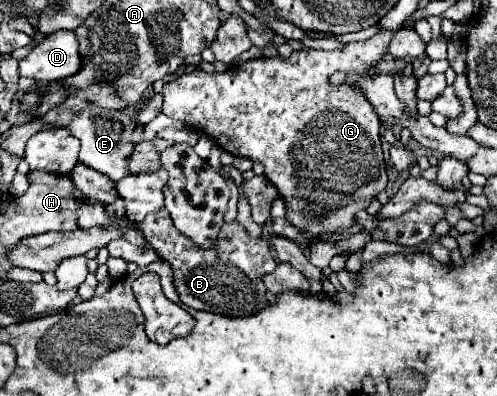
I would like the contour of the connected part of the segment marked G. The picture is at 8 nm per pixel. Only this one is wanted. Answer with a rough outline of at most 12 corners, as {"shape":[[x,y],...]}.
{"shape":[[394,31],[164,85],[162,113],[264,165],[312,243],[388,175],[354,83]]}

